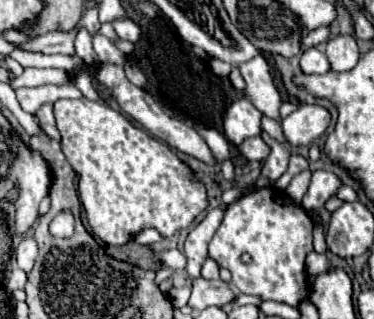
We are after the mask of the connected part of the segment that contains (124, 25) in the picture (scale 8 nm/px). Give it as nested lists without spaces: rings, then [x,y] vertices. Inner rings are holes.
[[[124,18],[124,20],[118,20],[118,22],[114,22],[112,24],[114,26],[114,30],[116,30],[116,34],[122,38],[122,40],[130,40],[130,42],[138,42],[138,36],[140,36],[140,32],[138,32],[138,26],[130,20],[130,18]]]

